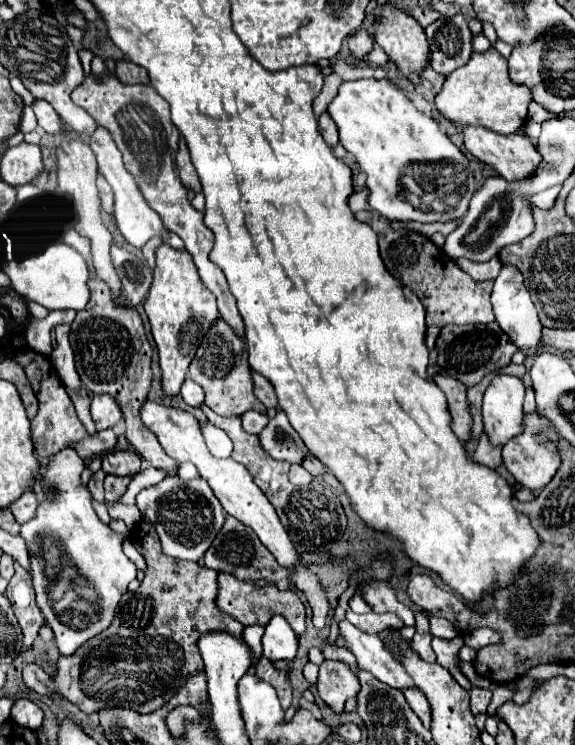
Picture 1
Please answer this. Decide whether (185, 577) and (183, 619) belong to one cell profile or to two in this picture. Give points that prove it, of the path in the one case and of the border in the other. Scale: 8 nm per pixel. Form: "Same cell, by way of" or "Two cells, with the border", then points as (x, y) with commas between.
Same cell, by way of (181, 590)

